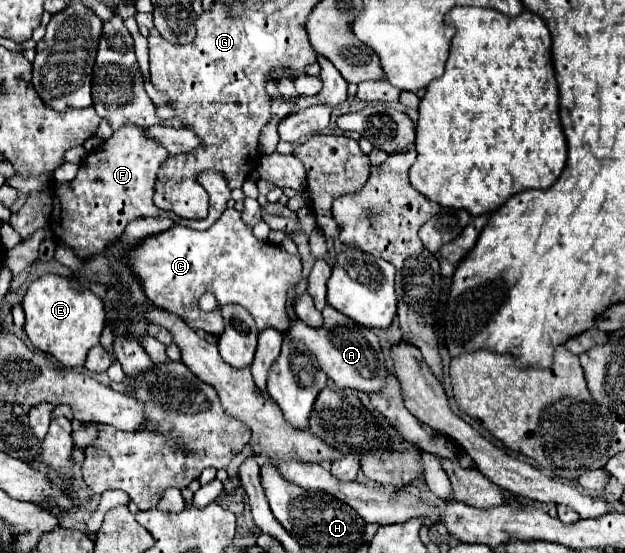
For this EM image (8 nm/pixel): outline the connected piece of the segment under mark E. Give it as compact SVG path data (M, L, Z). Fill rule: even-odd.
M41 275L29 285L23 297L23 309L25 333L31 343L37 349L53 355L65 367L81 367L89 349L93 345L99 345L99 337L105 327L103 301L75 279Z

